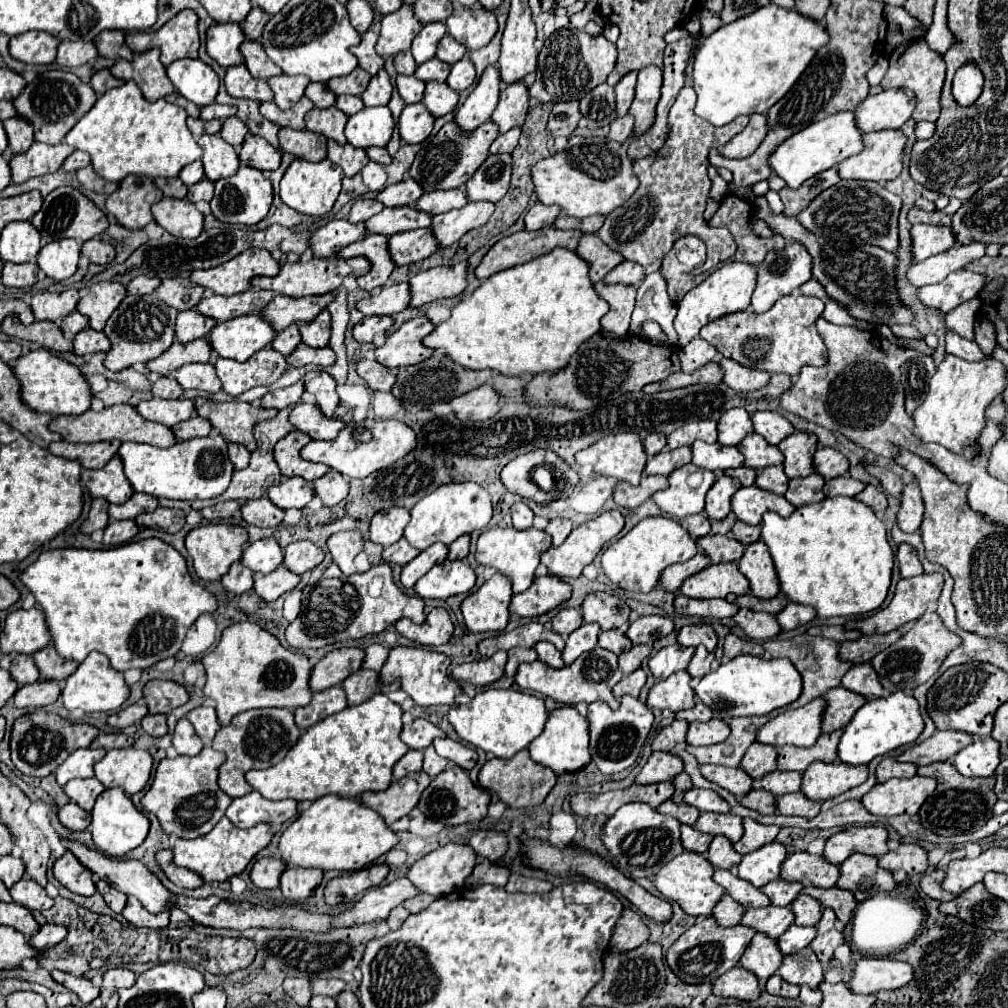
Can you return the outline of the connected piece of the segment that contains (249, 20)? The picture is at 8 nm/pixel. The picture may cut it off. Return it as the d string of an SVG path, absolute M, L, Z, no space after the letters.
M254 7L254 9L248 13L248 17L244 19L244 23L242 23L242 31L244 31L246 39L256 41L256 39L262 35L262 29L264 29L264 25L266 25L268 19L270 19L268 13L264 13L262 9Z

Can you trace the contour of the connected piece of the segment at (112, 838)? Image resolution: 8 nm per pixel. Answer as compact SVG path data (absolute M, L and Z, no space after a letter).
M106 789L98 799L96 805L92 809L92 823L90 823L90 831L92 831L92 839L96 843L96 847L110 855L110 857L124 857L126 853L134 851L138 845L142 845L142 841L148 835L148 819L132 805L130 797L122 791L122 789Z

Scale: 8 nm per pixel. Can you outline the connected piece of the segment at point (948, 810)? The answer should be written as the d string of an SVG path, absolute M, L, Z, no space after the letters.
M938 761L918 767L918 775L928 775L938 779L938 787L930 799L920 807L920 823L936 835L960 835L982 827L992 817L992 807L996 803L994 777L964 777L950 761Z

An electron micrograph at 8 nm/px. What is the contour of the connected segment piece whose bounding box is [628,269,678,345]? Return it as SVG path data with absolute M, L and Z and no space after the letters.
M654 271L646 275L646 279L638 287L636 297L636 309L632 313L628 335L640 335L640 327L644 321L652 319L660 323L662 331L668 335L670 343L678 343L678 335L672 327L672 321L676 317L676 305L670 303L668 291L666 291L666 279L662 277L662 271Z

